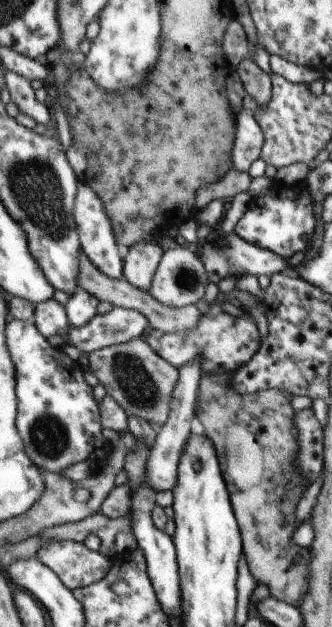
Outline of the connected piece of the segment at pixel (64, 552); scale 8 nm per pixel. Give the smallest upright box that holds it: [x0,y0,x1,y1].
[37,541,111,591]

